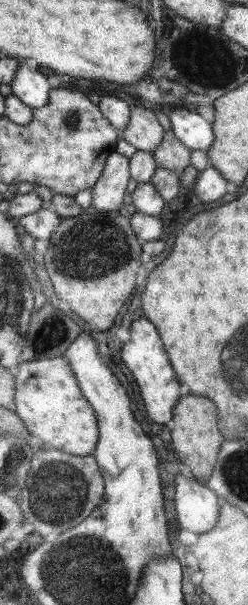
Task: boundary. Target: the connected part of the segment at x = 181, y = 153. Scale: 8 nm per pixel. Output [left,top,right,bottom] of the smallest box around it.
[152,130,189,172]

